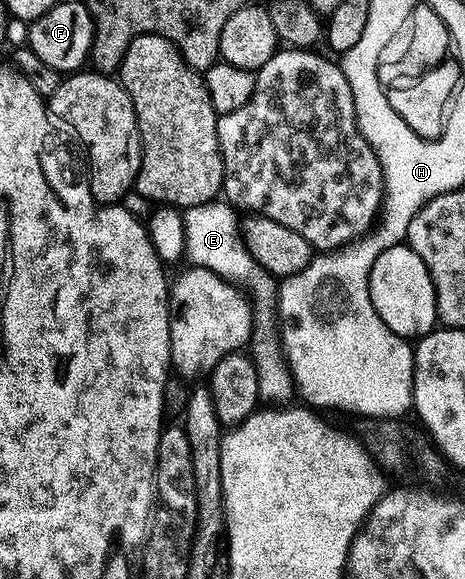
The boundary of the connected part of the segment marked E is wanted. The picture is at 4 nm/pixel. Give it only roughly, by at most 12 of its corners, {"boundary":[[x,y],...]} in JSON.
{"boundary":[[227,202],[183,209],[183,255],[252,287],[250,359],[260,400],[284,406],[294,377],[274,315],[278,288]]}

